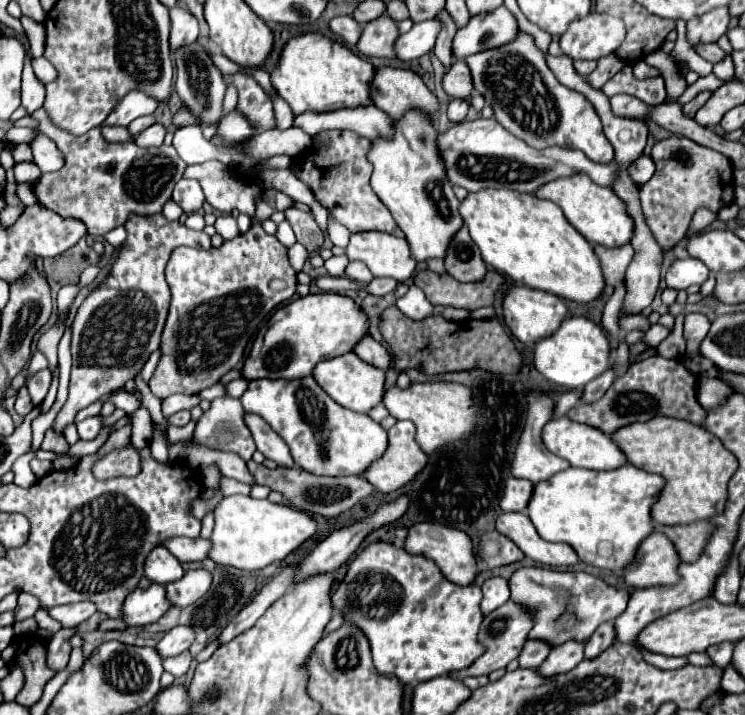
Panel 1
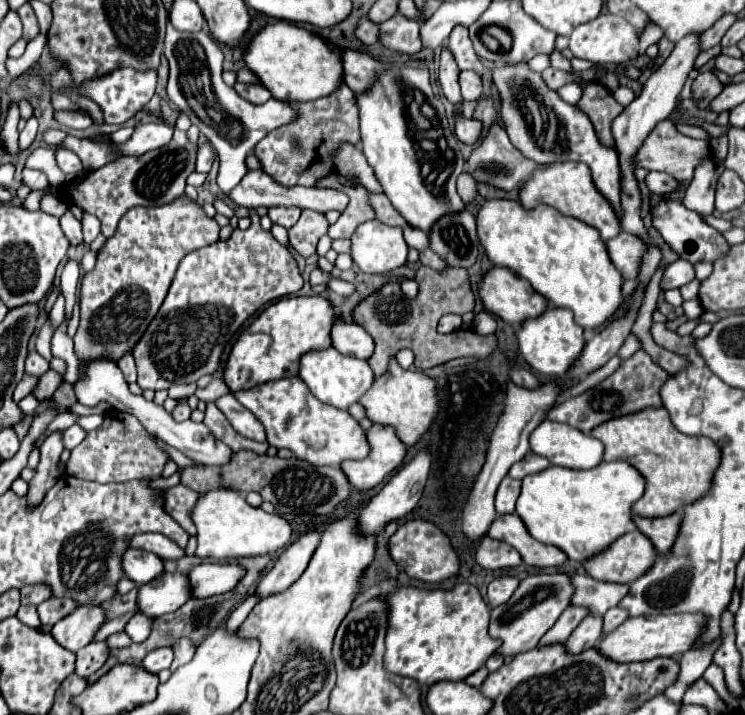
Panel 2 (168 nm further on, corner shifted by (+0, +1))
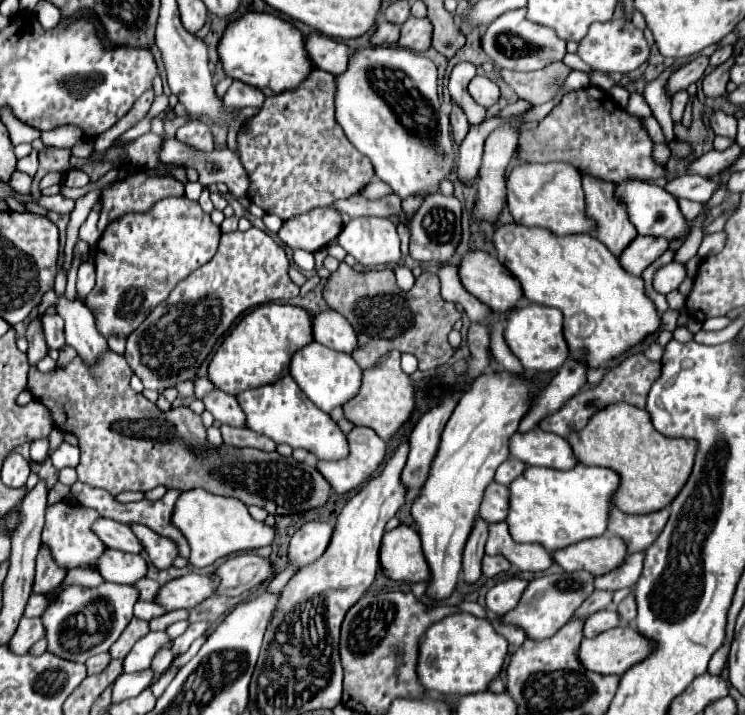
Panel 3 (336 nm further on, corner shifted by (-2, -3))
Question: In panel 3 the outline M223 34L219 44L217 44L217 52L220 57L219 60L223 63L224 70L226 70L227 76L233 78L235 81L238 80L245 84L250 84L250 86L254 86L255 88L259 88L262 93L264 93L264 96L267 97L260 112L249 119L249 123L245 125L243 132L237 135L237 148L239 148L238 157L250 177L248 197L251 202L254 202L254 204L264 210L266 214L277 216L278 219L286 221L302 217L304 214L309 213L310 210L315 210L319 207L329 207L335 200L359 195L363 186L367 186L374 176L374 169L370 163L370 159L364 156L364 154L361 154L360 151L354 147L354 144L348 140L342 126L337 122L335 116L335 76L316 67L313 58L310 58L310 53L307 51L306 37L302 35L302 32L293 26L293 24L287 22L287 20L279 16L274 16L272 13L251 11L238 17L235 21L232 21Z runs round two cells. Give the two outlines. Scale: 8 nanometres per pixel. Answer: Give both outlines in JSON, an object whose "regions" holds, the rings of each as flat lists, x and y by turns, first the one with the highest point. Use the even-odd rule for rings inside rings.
{"regions":[[[248,12,232,21,223,34,217,52,227,76,259,88,266,97,297,90,316,67,302,32,272,13]],[[315,67,297,90,267,97,260,112,238,133,238,157,250,177,248,197,266,214,283,221,302,217,310,210,329,207,335,200,359,195,374,176,370,159,354,147,336,120,335,96,335,76]]]}

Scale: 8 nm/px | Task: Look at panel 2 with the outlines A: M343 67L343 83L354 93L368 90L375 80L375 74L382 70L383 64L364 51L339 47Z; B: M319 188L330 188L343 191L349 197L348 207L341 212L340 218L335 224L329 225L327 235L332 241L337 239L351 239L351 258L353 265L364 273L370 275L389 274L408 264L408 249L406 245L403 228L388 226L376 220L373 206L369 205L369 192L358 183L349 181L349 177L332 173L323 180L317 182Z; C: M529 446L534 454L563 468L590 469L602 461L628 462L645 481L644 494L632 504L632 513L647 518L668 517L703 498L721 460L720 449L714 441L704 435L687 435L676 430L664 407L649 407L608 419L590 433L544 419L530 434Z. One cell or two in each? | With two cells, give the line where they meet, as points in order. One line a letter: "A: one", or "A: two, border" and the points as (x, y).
A: one
B: two, border (375, 219), (364, 220), (353, 231), (351, 238)
C: two, border (588, 434), (595, 437), (603, 445), (602, 460)

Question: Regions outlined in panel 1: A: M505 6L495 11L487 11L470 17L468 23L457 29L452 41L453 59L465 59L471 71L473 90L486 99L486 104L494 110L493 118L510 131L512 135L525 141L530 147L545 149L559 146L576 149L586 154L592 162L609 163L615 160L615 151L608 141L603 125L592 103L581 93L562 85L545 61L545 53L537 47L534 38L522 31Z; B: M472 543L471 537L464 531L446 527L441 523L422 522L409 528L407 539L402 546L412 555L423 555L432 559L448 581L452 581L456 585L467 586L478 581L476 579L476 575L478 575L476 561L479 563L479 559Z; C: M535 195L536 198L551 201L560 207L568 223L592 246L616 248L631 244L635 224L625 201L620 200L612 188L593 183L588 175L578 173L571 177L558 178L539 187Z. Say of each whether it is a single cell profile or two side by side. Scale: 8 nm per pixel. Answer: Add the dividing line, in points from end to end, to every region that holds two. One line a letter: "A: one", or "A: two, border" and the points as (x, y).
A: two, border (520, 29), (510, 41), (500, 46), (469, 54), (464, 58)
B: one
C: one

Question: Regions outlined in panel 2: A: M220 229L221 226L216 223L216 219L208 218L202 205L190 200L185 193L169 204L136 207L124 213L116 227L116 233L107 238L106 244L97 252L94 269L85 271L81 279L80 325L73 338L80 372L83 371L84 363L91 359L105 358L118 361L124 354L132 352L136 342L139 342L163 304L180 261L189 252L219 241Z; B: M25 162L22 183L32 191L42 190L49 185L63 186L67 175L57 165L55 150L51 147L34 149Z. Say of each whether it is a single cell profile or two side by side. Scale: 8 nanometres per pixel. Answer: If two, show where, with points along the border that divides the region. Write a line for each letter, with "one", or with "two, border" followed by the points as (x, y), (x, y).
A: one
B: two, border (25, 168), (41, 171), (47, 177), (49, 184)

